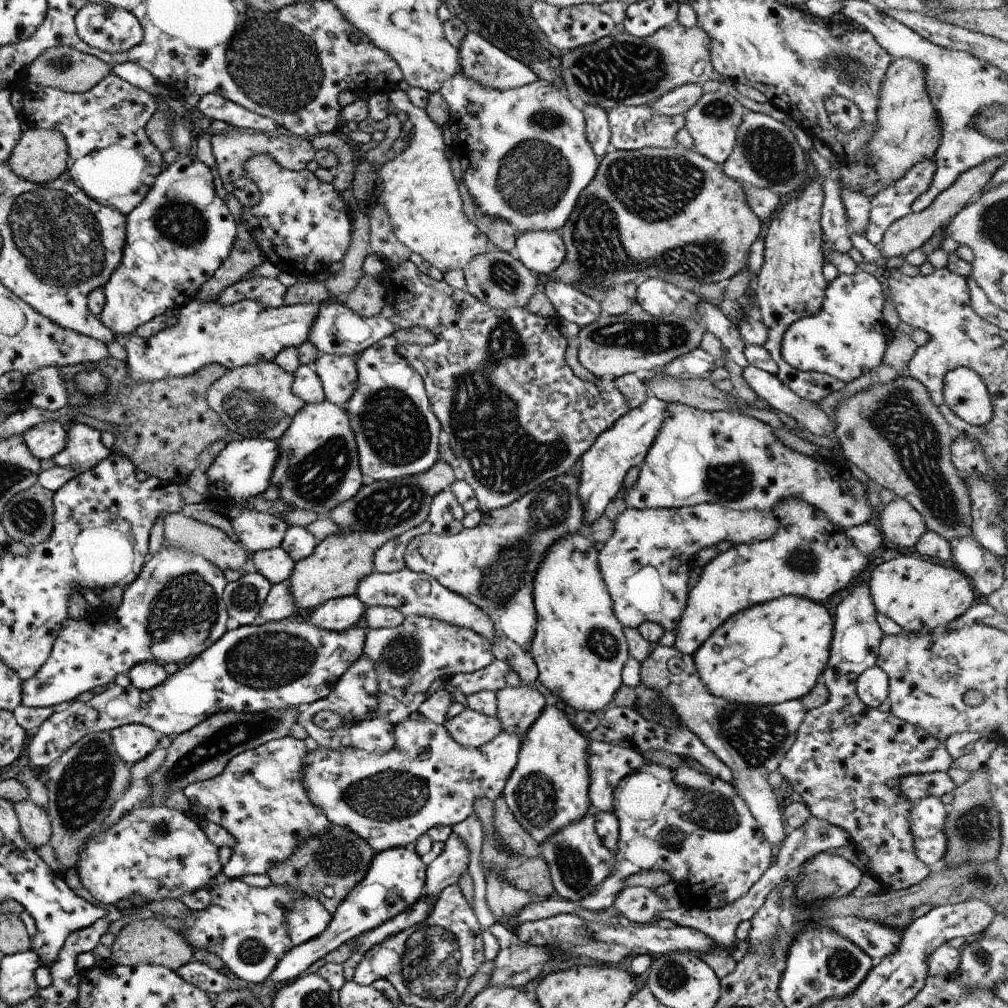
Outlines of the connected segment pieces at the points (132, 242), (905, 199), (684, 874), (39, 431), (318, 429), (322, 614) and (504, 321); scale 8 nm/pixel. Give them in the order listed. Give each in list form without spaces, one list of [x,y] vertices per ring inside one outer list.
[[[180,155],[156,178],[144,201],[128,215],[125,246],[120,265],[103,287],[105,304],[99,320],[114,335],[135,333],[136,328],[167,310],[182,309],[196,300],[198,292],[230,255],[238,233],[237,223],[225,202],[216,195],[211,169],[196,156]]]
[[[924,160],[920,164],[916,164],[905,173],[901,180],[898,180],[894,185],[889,185],[884,191],[875,195],[871,199],[871,214],[869,219],[869,226],[865,231],[866,239],[874,245],[880,246],[882,240],[888,231],[888,228],[905,218],[911,213],[912,204],[924,193],[929,190],[929,184],[932,183],[936,166],[933,160]]]
[[[646,762],[637,772],[629,773],[614,792],[613,814],[619,823],[619,840],[613,854],[616,865],[613,872],[576,906],[590,911],[607,910],[613,906],[619,893],[625,888],[626,879],[641,870],[663,870],[673,875],[675,882],[708,884],[710,909],[720,909],[737,899],[764,875],[774,860],[775,851],[763,838],[759,825],[740,798],[733,784],[717,777],[702,774],[684,764],[676,769]]]
[[[56,422],[34,426],[26,432],[23,442],[38,459],[54,459],[57,453],[67,448],[67,432]]]
[[[326,400],[320,403],[306,403],[294,416],[287,432],[278,442],[281,454],[271,477],[271,484],[280,490],[278,499],[287,501],[293,508],[312,510],[321,517],[327,517],[332,508],[352,499],[363,486],[357,441],[346,409]]]
[[[356,594],[339,597],[314,609],[308,622],[328,631],[343,632],[356,627],[367,608]]]
[[[410,260],[393,267],[390,271],[386,268],[383,275],[379,277],[382,284],[387,288],[387,305],[395,308],[395,314],[399,313],[403,318],[409,318],[414,325],[427,329],[437,336],[437,342],[434,345],[406,344],[401,345],[397,352],[403,358],[406,358],[406,361],[423,379],[425,392],[432,406],[433,414],[438,418],[442,431],[448,434],[450,439],[448,444],[454,455],[456,455],[458,466],[466,474],[465,480],[473,489],[479,503],[478,510],[482,514],[509,506],[512,502],[528,495],[528,492],[531,492],[539,485],[545,484],[548,480],[552,481],[558,476],[569,474],[576,462],[581,460],[581,457],[592,447],[592,444],[595,444],[598,436],[612,428],[625,413],[631,410],[622,392],[616,388],[615,380],[597,379],[594,382],[584,382],[584,380],[574,376],[572,368],[566,362],[567,339],[559,332],[556,321],[532,314],[524,307],[515,307],[507,310],[492,309],[486,304],[480,303],[480,300],[477,300],[469,293],[451,288],[445,281],[433,280],[430,276],[420,272],[416,264]]]

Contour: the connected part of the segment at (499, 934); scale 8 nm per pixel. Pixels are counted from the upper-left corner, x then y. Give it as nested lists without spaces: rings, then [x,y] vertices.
[[[498,922],[492,924],[488,930],[500,944],[500,952],[493,960],[494,968],[486,986],[519,989],[532,978],[538,978],[548,961],[549,946],[525,944],[519,940],[516,931]]]

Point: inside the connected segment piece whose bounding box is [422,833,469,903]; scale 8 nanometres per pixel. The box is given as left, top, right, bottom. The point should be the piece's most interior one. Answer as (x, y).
(447, 868)

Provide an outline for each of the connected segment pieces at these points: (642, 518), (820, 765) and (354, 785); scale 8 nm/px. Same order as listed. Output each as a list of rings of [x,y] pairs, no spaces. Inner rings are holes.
[[[701,503],[694,507],[681,507],[680,509],[627,509],[624,510],[614,520],[614,531],[612,537],[605,543],[604,548],[597,554],[597,560],[599,570],[607,587],[609,596],[613,603],[613,612],[616,619],[622,624],[623,628],[636,629],[640,627],[640,624],[644,622],[652,622],[660,624],[660,626],[666,628],[668,631],[673,631],[675,634],[675,628],[679,623],[679,618],[686,609],[688,601],[688,586],[690,586],[689,575],[691,570],[691,561],[695,558],[695,555],[703,548],[708,548],[717,545],[720,542],[728,541],[732,542],[732,545],[744,545],[751,544],[752,542],[761,542],[772,539],[779,528],[779,518],[774,516],[774,513],[766,513],[756,510],[750,511],[734,511],[733,509],[723,508],[717,503]]]
[[[866,582],[852,588],[850,594],[836,607],[829,660],[820,677],[829,691],[829,700],[807,712],[796,741],[778,766],[778,773],[802,796],[805,806],[814,817],[842,828],[848,834],[850,843],[862,848],[860,850],[870,859],[866,871],[870,877],[886,891],[900,891],[925,880],[931,868],[916,857],[909,828],[910,803],[898,794],[897,784],[900,778],[907,775],[947,772],[954,761],[944,744],[929,736],[922,728],[900,720],[891,712],[884,713],[866,707],[858,698],[856,680],[862,672],[876,665],[881,639],[884,637],[877,624],[877,614]]]
[[[414,715],[409,718],[403,719],[400,723],[393,726],[395,735],[395,746],[394,749],[384,755],[381,753],[366,753],[359,749],[352,749],[350,747],[346,749],[339,749],[334,751],[333,749],[326,749],[325,747],[320,747],[312,738],[306,738],[304,740],[305,744],[308,746],[307,756],[303,761],[303,772],[301,773],[301,780],[303,784],[304,791],[307,793],[308,799],[312,802],[314,807],[320,808],[330,824],[339,825],[340,827],[348,828],[352,830],[357,836],[360,836],[363,840],[368,842],[368,845],[376,852],[380,853],[395,847],[406,847],[414,846],[417,839],[424,835],[430,828],[434,826],[444,826],[444,827],[454,827],[456,824],[463,822],[468,819],[473,813],[473,803],[484,797],[486,799],[494,801],[499,798],[504,791],[506,782],[510,777],[510,774],[514,771],[516,767],[518,756],[520,753],[520,748],[522,747],[522,742],[524,736],[518,735],[517,733],[508,733],[503,731],[498,734],[493,740],[490,740],[484,747],[479,747],[478,749],[472,749],[469,747],[460,747],[452,738],[448,735],[448,732],[443,728],[442,725],[432,723],[429,719],[422,718],[420,716]]]

